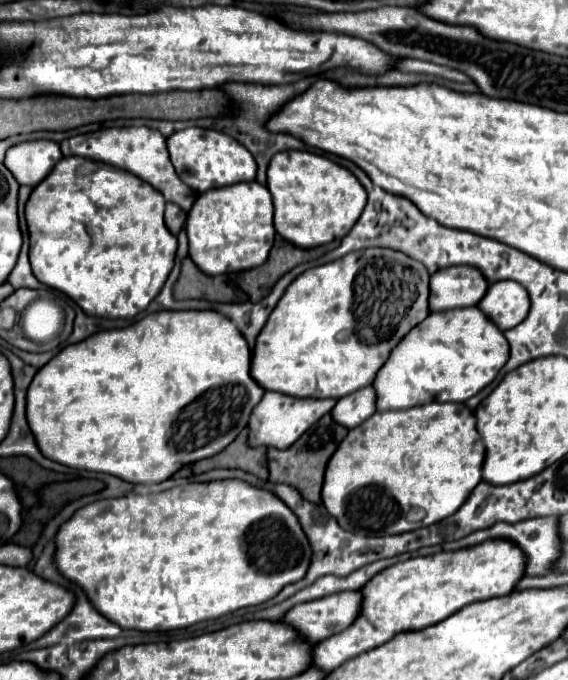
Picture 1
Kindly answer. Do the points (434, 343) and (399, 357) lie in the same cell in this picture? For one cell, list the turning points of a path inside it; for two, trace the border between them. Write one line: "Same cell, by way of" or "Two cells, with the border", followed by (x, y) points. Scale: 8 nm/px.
Same cell, by way of (419, 351)

